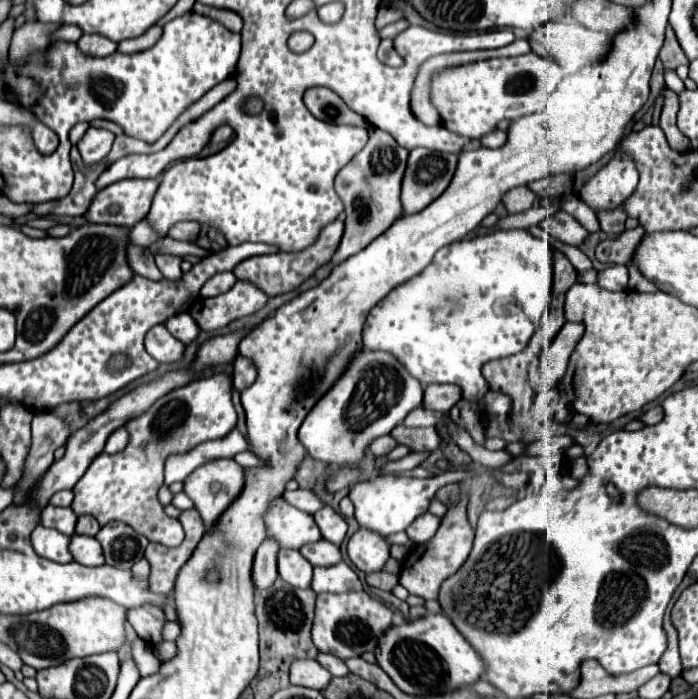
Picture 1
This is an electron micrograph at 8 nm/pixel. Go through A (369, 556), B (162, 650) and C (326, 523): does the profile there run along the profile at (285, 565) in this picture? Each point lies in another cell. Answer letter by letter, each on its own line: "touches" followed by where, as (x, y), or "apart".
A: apart
B: apart
C: apart

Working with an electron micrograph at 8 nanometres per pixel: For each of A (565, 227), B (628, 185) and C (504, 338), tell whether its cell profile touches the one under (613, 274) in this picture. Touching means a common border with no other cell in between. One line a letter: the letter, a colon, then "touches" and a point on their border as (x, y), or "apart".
A: apart
B: apart
C: apart

